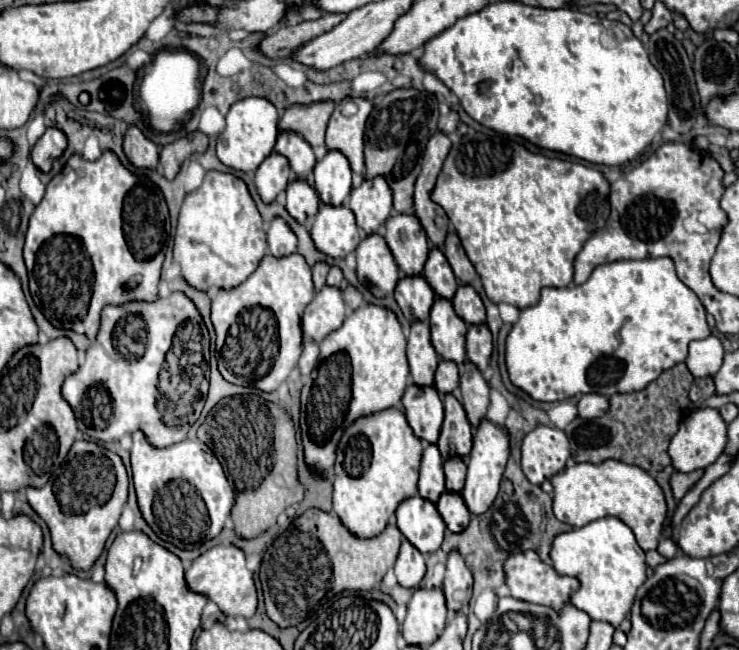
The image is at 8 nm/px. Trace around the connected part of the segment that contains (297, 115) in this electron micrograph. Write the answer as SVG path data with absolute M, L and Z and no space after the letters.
M319 102L313 106L291 106L281 116L279 130L301 134L305 142L313 148L323 146L325 128L333 108L335 108L333 102Z

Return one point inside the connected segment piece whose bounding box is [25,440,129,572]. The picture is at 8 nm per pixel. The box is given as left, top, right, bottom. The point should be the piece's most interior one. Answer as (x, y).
(92, 490)

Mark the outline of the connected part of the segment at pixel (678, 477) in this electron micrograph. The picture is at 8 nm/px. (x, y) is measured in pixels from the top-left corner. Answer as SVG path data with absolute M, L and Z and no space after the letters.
M693 470L693 472L687 472L687 474L683 474L683 472L673 472L673 476L671 476L671 490L673 490L673 498L679 502L683 496L685 496L685 492L701 478L701 474L703 474L703 470Z

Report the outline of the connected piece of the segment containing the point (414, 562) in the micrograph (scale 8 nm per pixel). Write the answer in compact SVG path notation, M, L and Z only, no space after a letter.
M403 540L395 562L395 576L403 588L417 588L425 576L425 558L407 540Z

